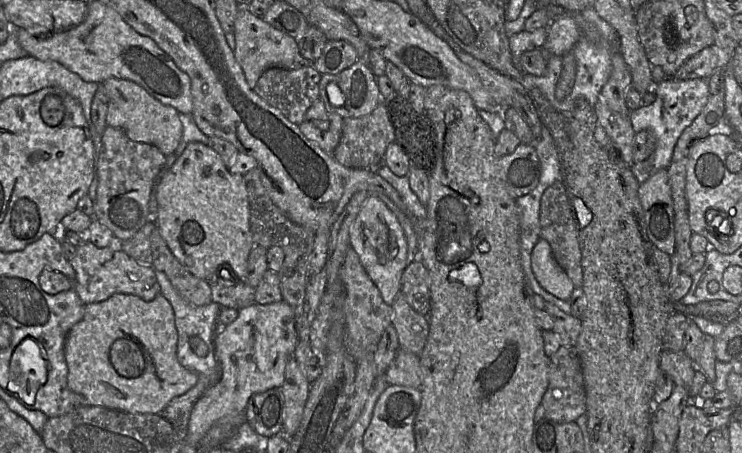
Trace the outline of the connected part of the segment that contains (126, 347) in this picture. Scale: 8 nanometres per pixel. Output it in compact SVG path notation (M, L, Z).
M118 293L104 301L85 304L83 317L69 330L64 345L64 355L68 367L67 385L71 391L81 395L85 399L86 404L90 406L102 406L129 413L161 414L170 400L187 392L198 380L196 372L185 368L177 360L177 343L178 333L175 327L174 311L168 300L161 294L158 294L151 301L144 301L133 294Z

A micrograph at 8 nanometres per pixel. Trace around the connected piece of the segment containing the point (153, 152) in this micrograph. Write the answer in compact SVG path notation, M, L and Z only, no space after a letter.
M107 125L102 135L98 162L99 184L94 202L94 218L122 241L134 237L150 221L150 195L154 181L166 161L166 155L156 146L133 141L122 129Z

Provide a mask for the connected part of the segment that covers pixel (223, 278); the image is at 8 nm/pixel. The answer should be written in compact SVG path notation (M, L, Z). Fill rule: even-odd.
M224 265L227 270L219 269L220 277L216 283L211 284L212 302L218 303L222 308L241 309L254 303L254 289L245 281L239 280L229 265ZM234 279L235 284L232 280Z

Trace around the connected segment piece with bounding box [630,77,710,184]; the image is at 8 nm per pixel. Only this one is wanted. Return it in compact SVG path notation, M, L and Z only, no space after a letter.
M666 77L656 85L656 100L649 106L630 112L630 119L635 133L649 130L656 139L656 148L653 154L644 161L634 162L631 169L642 184L660 169L668 169L677 141L683 131L692 124L702 112L709 100L709 84L706 78L678 80Z

